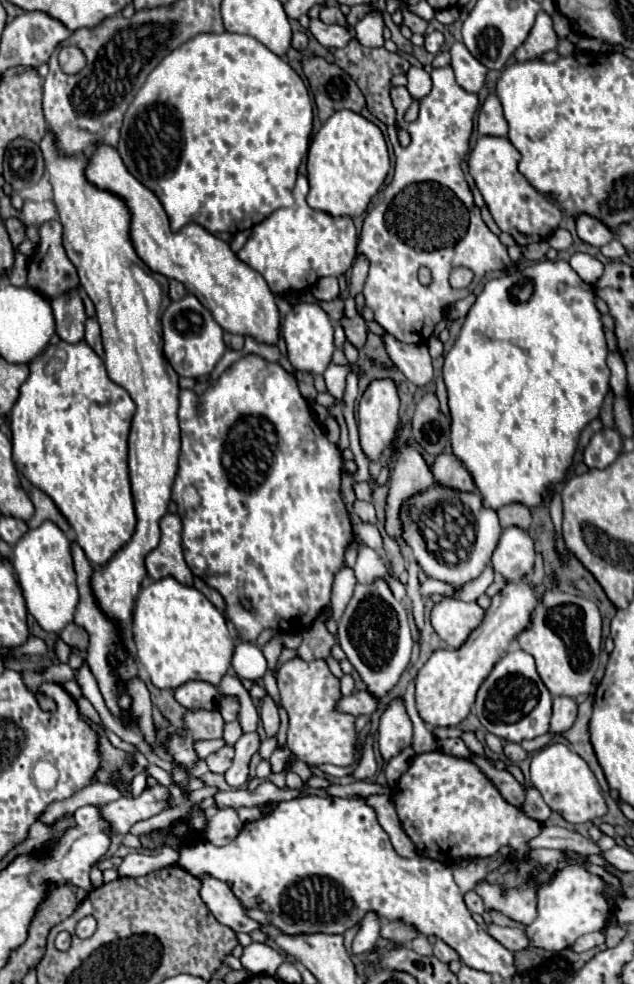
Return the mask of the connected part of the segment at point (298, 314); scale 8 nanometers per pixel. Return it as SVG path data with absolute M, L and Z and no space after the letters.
M309 302L293 304L285 316L285 322L283 322L283 338L287 342L289 362L295 370L311 372L311 374L323 374L325 372L325 368L331 362L335 344L333 344L331 320L319 304L309 304Z

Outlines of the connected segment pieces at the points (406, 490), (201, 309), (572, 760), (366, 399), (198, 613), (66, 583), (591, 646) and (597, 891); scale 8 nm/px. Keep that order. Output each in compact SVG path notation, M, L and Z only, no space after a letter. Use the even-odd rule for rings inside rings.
M405 442L395 458L387 498L387 532L391 536L401 536L401 526L397 526L397 510L401 508L401 502L409 498L409 494L419 494L421 490L425 490L425 486L431 486L433 482L435 478L425 458L411 442Z
M185 296L179 302L171 302L169 308L163 312L163 340L165 340L165 356L173 362L173 368L181 374L181 376L189 376L189 378L203 378L207 376L215 364L219 362L219 358L225 352L225 344L223 344L223 328L213 320L211 312L195 298L195 296ZM183 350L183 360L175 362L175 354Z
M561 742L549 744L531 756L531 784L541 792L545 804L559 812L567 822L591 822L607 812L595 774L577 752Z
M393 378L373 380L359 402L359 438L369 460L377 460L399 424L399 394Z
M167 576L157 582L151 582L137 596L135 612L133 612L133 642L137 660L145 666L151 676L151 682L157 688L177 688L189 680L203 680L209 684L219 684L223 674L231 666L233 654L233 638L227 630L223 614L193 586L185 586L175 578Z
M47 520L19 538L13 546L13 566L27 608L43 630L61 632L69 622L73 622L73 610L77 608L77 584L71 558L71 540L55 522Z
M549 590L533 612L531 626L517 638L521 650L537 662L537 672L553 696L577 698L595 692L593 676L599 666L601 652L601 614L599 608L585 598Z
M581 864L559 870L549 884L543 884L539 888L537 896L539 896L537 918L531 926L527 926L527 936L531 936L529 938L531 946L551 952L561 952L569 948L583 934L603 930L613 910L605 898L601 878L587 872Z

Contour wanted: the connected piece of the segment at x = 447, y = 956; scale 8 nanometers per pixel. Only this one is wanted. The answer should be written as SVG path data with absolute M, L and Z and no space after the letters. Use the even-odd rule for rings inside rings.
M437 940L437 942L433 944L433 956L437 956L441 962L459 960L459 954L457 954L451 946L447 946L443 940Z

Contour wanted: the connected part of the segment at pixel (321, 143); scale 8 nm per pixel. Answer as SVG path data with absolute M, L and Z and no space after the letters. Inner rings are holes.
M337 110L321 126L309 146L307 202L311 208L333 216L359 216L385 182L389 168L389 152L379 126L353 110Z

